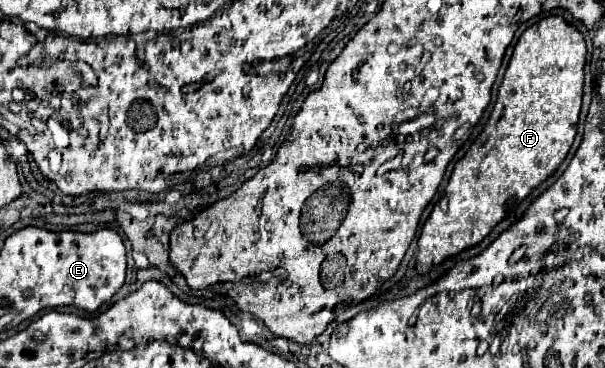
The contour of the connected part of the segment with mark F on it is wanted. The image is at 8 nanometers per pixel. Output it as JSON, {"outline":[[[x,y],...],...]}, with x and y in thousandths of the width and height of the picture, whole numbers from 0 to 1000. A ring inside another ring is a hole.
{"outline":[[[904,43],[861,92],[805,348],[752,446],[742,484],[739,571],[719,560],[699,609],[686,690],[693,739],[792,663],[835,592],[835,554],[845,533],[864,543],[934,435],[954,364],[967,163],[967,103],[931,43]]]}

